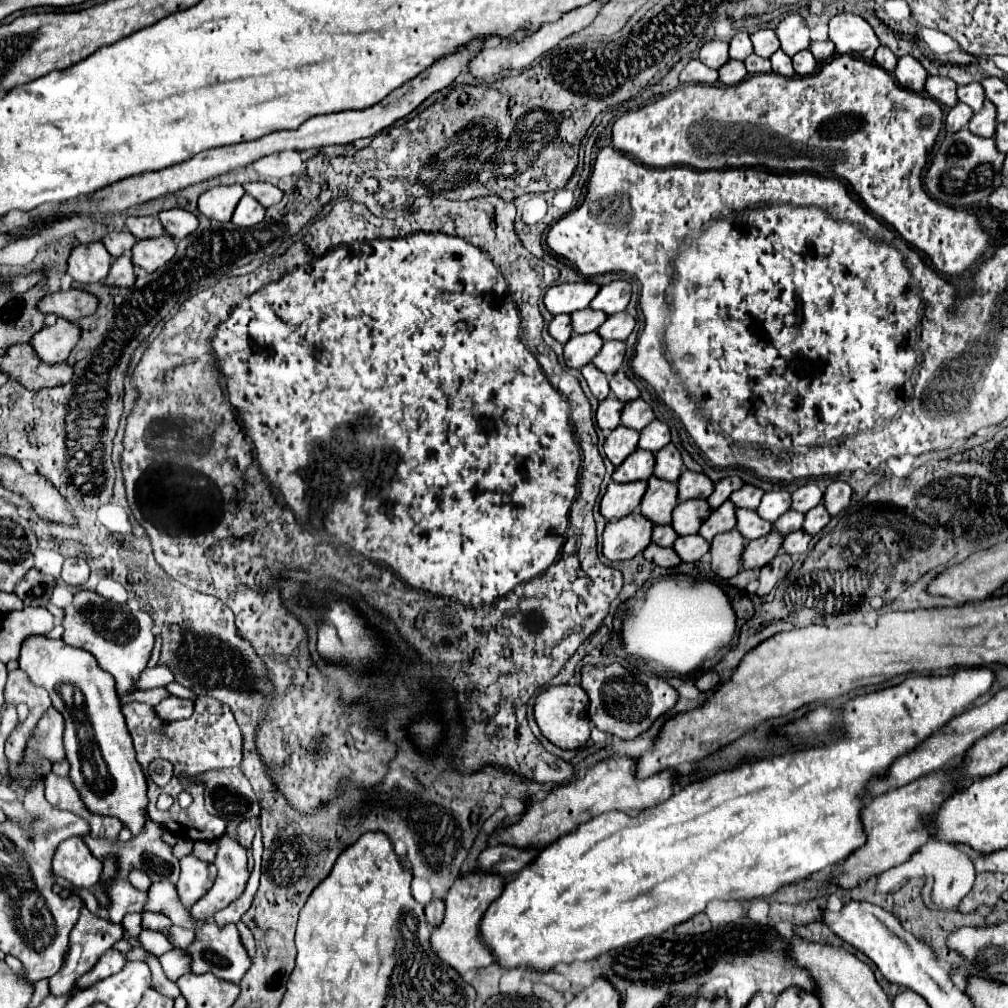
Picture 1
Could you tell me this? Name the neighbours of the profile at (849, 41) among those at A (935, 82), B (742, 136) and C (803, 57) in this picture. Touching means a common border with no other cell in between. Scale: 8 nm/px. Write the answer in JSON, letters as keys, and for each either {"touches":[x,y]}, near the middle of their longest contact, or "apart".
{"A":"apart","B":{"touches":[854,56]},"C":"apart"}

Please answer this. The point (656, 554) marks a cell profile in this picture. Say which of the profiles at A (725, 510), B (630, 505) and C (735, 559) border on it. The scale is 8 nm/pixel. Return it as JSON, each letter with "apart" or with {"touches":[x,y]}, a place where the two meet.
{"A":"apart","B":"apart","C":"apart"}

